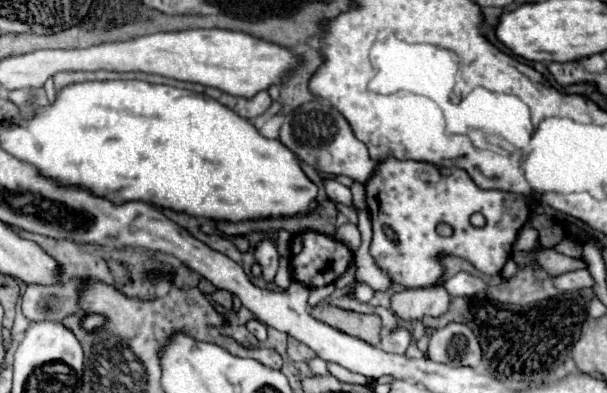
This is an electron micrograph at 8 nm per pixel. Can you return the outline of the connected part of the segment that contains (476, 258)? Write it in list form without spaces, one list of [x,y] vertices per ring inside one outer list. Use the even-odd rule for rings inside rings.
[[[414,160],[380,162],[374,176],[366,184],[366,198],[374,230],[370,254],[376,264],[404,288],[432,286],[442,274],[442,266],[438,262],[440,254],[466,258],[478,272],[498,276],[512,254],[518,230],[530,216],[530,198],[526,196],[500,190],[480,190],[464,170],[456,168],[450,176],[442,176],[436,166]],[[472,212],[480,212],[486,218],[486,226],[472,226]],[[438,222],[452,226],[454,232],[450,238],[436,234]],[[386,226],[396,232],[398,240],[390,240],[384,234]]]

